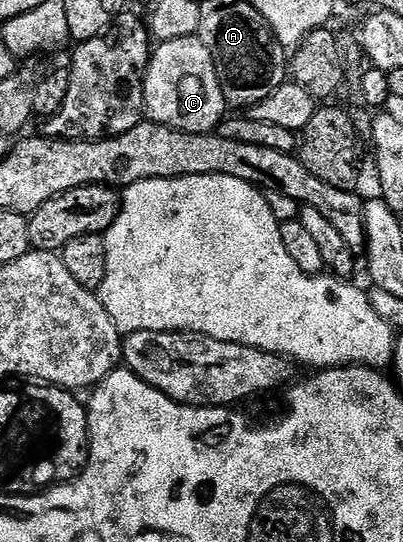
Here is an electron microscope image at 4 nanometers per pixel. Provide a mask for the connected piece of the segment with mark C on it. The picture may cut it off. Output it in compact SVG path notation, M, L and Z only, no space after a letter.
M199 35L161 41L153 48L144 72L144 111L147 120L187 133L211 133L226 116L218 71Z

